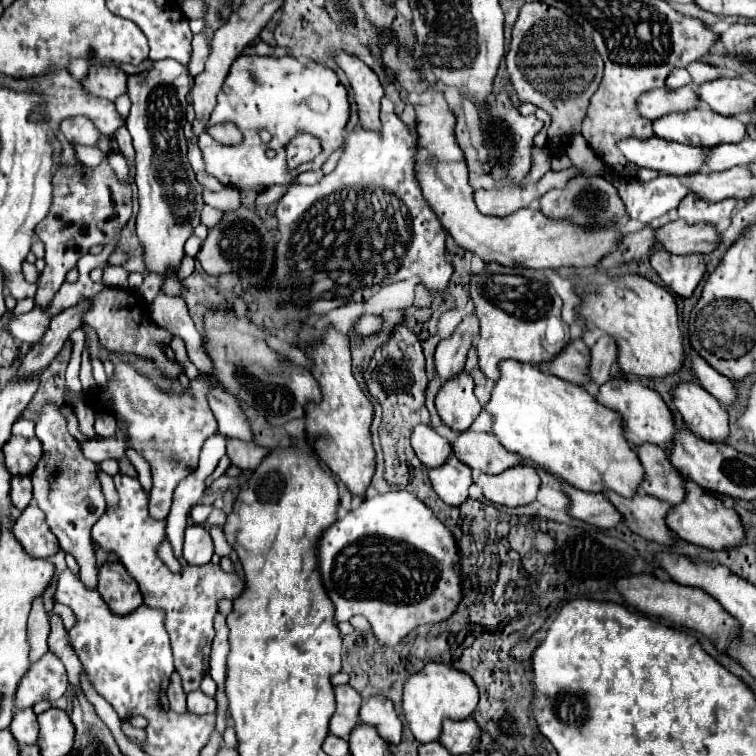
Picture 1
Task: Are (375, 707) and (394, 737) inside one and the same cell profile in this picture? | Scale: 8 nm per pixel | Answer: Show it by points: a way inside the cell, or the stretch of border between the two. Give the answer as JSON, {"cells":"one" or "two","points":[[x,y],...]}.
{"cells":"one","points":[[391,722]]}

